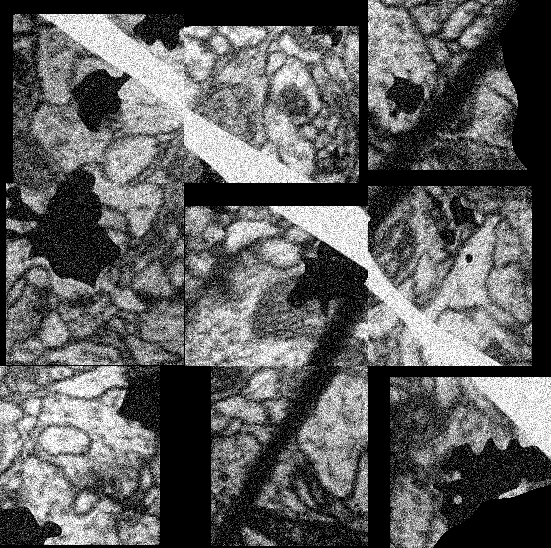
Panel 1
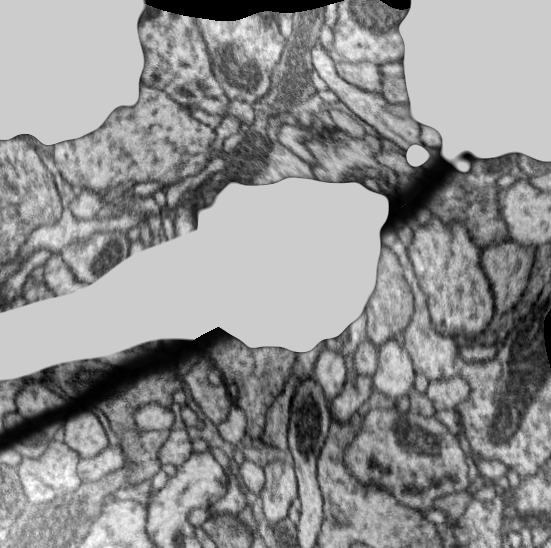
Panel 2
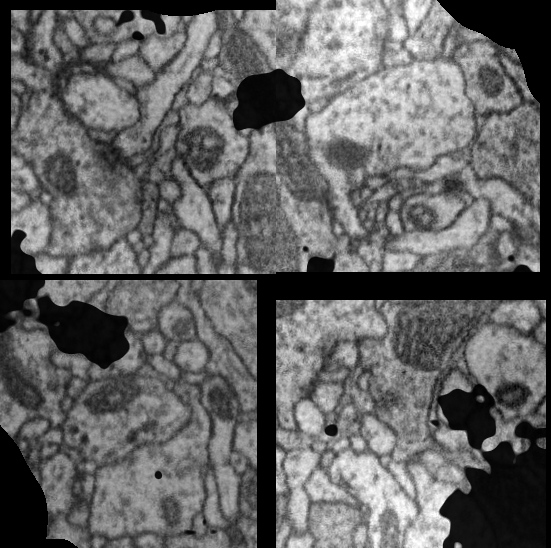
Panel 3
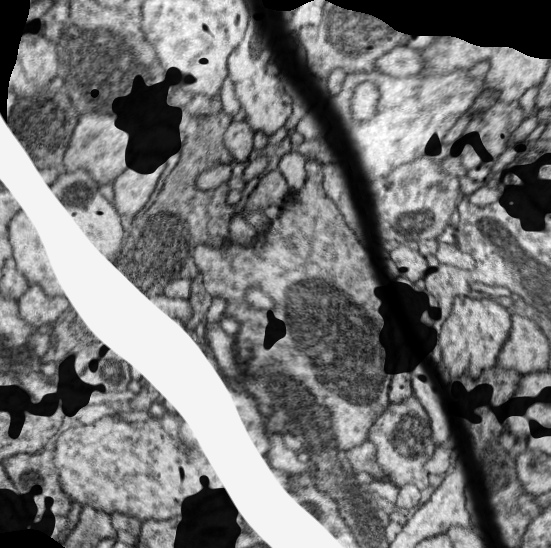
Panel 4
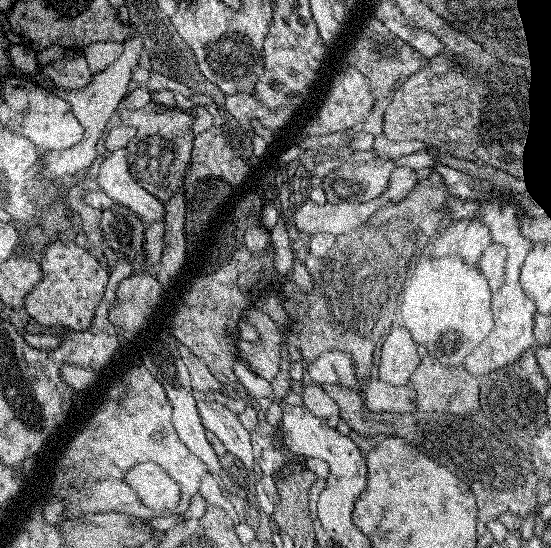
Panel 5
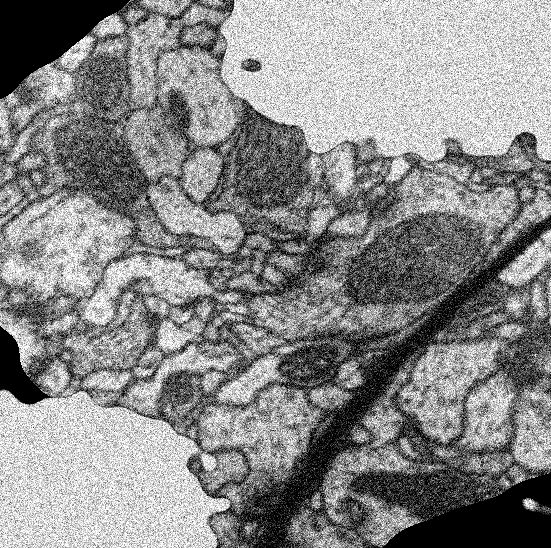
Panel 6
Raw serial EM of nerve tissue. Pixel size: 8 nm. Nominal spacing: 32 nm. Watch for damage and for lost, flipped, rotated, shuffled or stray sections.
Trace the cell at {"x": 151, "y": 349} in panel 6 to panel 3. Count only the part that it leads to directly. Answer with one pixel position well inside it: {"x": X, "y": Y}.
{"x": 299, "y": 547}

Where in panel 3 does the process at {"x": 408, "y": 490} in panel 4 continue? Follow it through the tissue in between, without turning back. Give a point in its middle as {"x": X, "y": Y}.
{"x": 201, "y": 89}

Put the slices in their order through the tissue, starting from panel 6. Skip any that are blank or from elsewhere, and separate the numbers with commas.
6, 1, 5, 2, 4, 3

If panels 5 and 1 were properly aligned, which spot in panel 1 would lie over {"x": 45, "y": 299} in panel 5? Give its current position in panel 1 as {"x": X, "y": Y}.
{"x": 341, "y": 471}

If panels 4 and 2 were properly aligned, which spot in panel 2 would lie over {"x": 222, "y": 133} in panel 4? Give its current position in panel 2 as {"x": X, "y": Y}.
{"x": 156, "y": 457}

